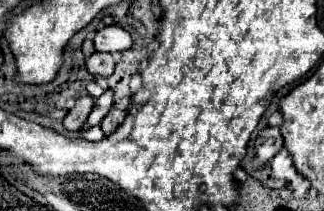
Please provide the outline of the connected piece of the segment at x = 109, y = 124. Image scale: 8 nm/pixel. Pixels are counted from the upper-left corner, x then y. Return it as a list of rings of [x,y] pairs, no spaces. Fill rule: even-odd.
[[[114,107],[114,109],[104,117],[104,121],[102,121],[102,125],[100,125],[102,131],[104,131],[106,135],[110,135],[110,133],[124,121],[124,117],[126,117],[126,113],[124,113],[122,109],[116,109],[116,107]]]

